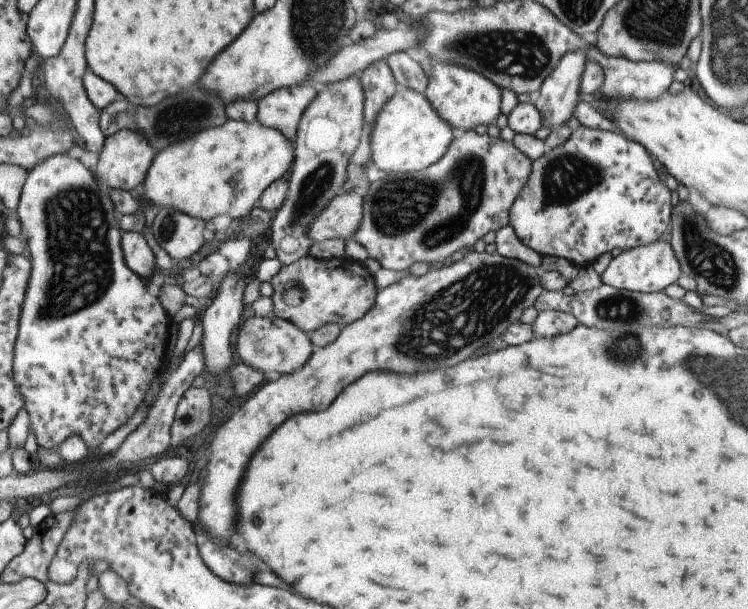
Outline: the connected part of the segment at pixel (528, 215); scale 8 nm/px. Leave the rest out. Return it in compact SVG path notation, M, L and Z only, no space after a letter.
M579 125L579 127L570 132L570 137L559 146L546 150L539 158L533 159L530 162L530 173L523 185L523 188L519 191L517 198L511 205L508 212L508 223L515 231L517 238L527 248L534 250L537 254L555 256L555 258L563 258L568 260L577 267L585 265L591 265L600 254L605 252L611 252L613 248L621 248L623 251L644 246L649 243L655 243L656 240L666 232L670 226L670 212L671 207L671 191L667 189L662 175L656 171L653 167L653 162L649 157L650 154L631 139L628 139L624 134L621 134L618 130L604 131L597 129L590 129Z

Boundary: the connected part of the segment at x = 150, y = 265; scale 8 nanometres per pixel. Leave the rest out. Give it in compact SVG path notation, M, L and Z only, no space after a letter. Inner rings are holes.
M123 231L120 234L120 249L127 268L147 282L155 268L153 254L143 235L137 232Z

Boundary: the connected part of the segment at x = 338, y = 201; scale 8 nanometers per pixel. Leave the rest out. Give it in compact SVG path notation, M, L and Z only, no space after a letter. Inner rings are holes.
M354 191L341 192L308 223L306 235L314 242L327 239L353 240L362 221L362 197Z

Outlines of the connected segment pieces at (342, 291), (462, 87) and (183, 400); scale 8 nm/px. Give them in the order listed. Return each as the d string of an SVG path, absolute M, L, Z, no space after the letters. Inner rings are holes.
M307 254L288 265L281 265L279 272L269 282L273 289L271 316L288 320L300 331L309 334L327 323L340 326L362 317L375 304L376 286L373 274L369 273L362 262L353 261L345 256L321 260Z
M422 54L419 64L427 76L428 85L422 95L427 99L431 108L458 133L462 131L473 131L475 126L488 126L494 124L500 113L500 88L492 82L484 79L476 72L468 71L463 67L455 67L452 64L429 59Z
M189 385L183 392L173 415L170 426L170 447L176 448L182 442L198 434L209 422L211 391L206 385L195 387Z

